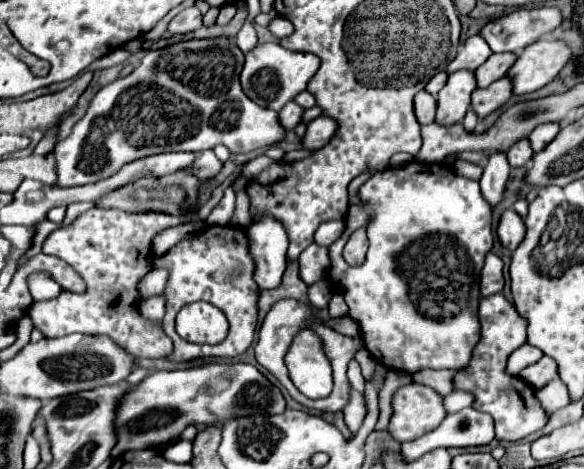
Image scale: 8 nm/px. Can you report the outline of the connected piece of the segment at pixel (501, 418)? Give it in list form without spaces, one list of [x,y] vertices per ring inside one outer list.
[[[499,292],[479,300],[479,322],[481,322],[481,338],[473,348],[467,370],[461,370],[459,378],[455,378],[455,388],[473,392],[475,394],[473,408],[493,416],[497,440],[515,442],[533,434],[535,430],[541,430],[549,418],[549,414],[543,412],[543,408],[539,406],[535,390],[527,386],[521,378],[505,374],[509,354],[527,340],[525,320],[517,314],[515,306],[509,304],[505,296]]]

